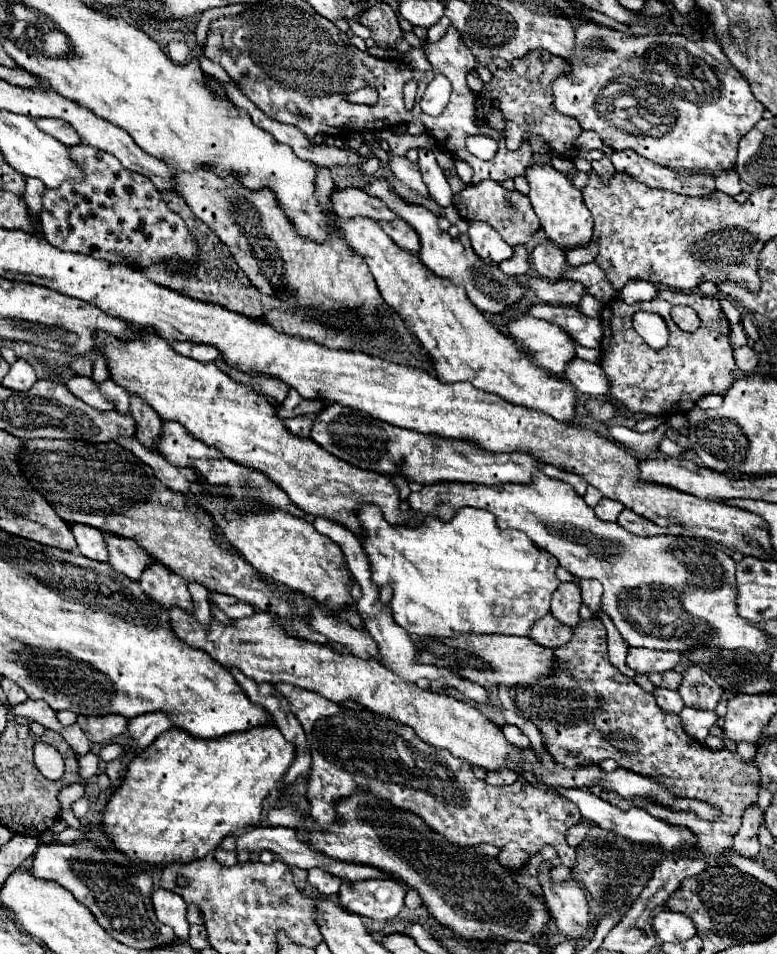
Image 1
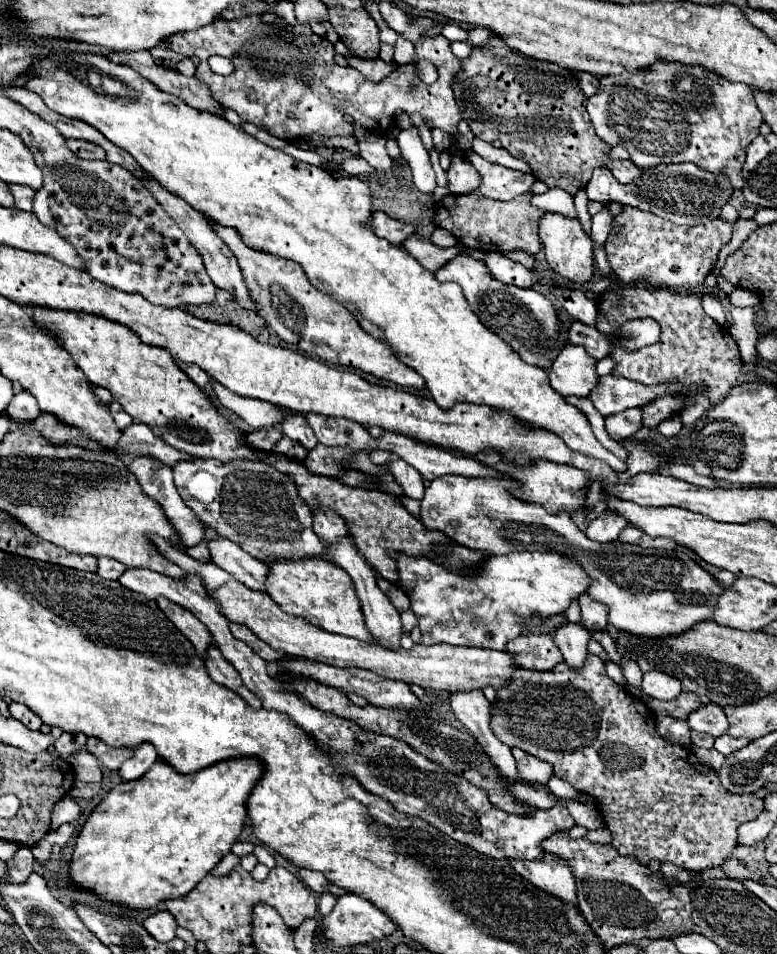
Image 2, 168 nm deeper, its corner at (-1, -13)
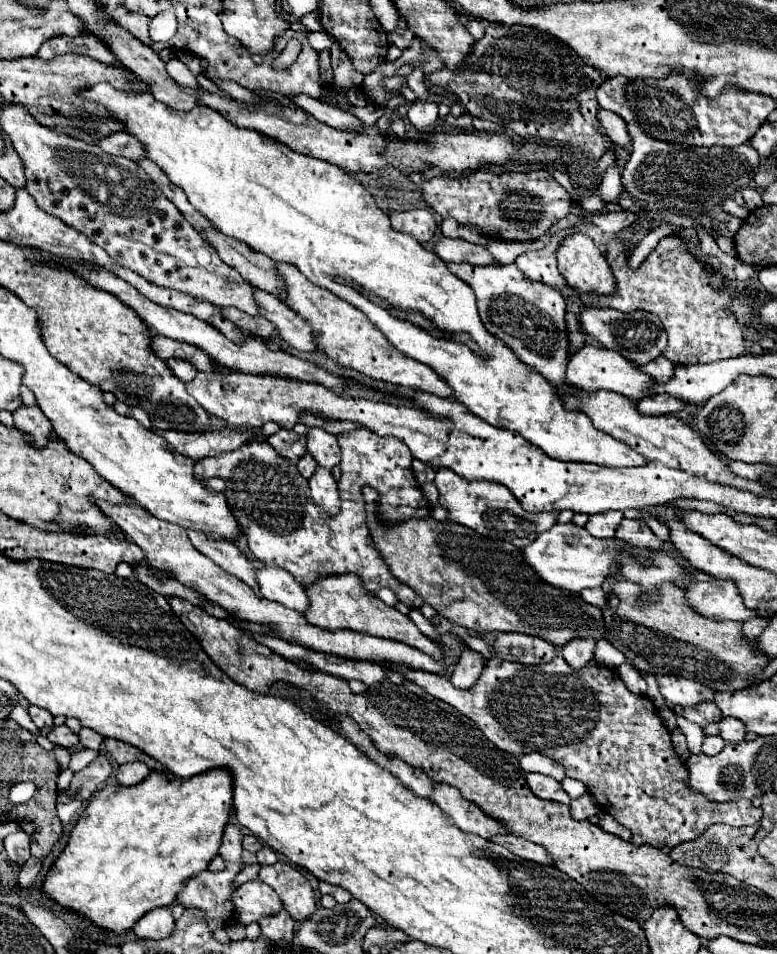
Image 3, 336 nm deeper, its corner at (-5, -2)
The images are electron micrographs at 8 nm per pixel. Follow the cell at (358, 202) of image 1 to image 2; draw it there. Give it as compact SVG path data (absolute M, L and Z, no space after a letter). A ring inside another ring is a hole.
M375 212L371 218L371 228L379 238L389 240L391 244L399 246L403 244L411 234L415 234L415 226L411 224L403 224L399 220L393 220L391 216L383 214L383 212Z

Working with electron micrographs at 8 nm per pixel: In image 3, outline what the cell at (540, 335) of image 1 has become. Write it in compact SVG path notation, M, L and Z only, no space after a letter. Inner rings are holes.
M583 345L581 349L577 349L575 353L571 353L569 363L567 363L567 383L571 383L573 387L579 387L583 391L615 391L621 393L629 399L643 399L645 395L649 395L649 387L653 383L653 379L641 371L637 371L623 355L619 355L617 351L611 349L603 349L597 345Z

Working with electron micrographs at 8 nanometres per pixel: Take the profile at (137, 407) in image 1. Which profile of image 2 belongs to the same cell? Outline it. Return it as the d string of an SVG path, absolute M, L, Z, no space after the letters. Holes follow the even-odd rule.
M137 456L137 458L129 464L129 470L135 474L135 478L137 478L137 482L141 484L143 492L145 492L149 498L153 498L157 504L161 504L161 508L163 508L167 520L173 524L173 528L175 528L175 532L177 532L177 536L179 536L179 544L181 544L183 548L193 548L193 546L201 544L201 542L203 542L203 536L205 536L205 526L203 526L203 522L193 514L193 510L185 506L183 498L179 496L179 492L177 492L177 488L175 488L175 484L173 484L171 468L167 468L167 464L163 464L163 462L159 462L159 460L153 460L153 458L149 458L149 456Z

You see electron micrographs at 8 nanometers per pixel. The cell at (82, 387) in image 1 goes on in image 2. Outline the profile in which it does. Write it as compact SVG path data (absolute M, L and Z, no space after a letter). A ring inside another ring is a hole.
M111 402L111 414L113 414L113 418L115 418L115 424L123 430L123 428L127 428L131 422L133 422L133 418L131 416L127 416L127 412L117 404L117 402Z

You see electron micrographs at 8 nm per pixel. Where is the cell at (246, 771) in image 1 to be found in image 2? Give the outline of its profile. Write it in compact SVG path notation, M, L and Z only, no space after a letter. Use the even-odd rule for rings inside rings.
M255 758L225 760L187 776L171 770L163 760L157 760L143 778L111 788L91 812L75 842L69 880L73 886L89 890L105 902L133 910L147 910L163 900L183 898L225 854L229 854L233 842L239 838L247 820L245 800L257 784L255 780L261 778L259 774L263 774L263 766Z

